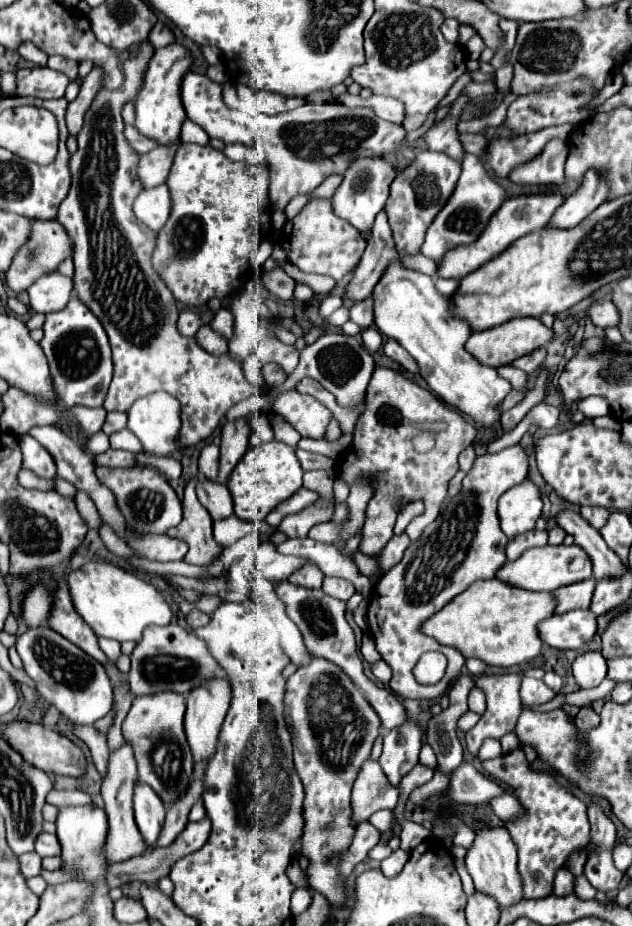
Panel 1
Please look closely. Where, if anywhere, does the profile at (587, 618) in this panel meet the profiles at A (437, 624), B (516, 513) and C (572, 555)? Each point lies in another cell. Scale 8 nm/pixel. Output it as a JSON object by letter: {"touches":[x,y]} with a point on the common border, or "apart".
{"A":{"touches":[539,632]},"B":"apart","C":"apart"}

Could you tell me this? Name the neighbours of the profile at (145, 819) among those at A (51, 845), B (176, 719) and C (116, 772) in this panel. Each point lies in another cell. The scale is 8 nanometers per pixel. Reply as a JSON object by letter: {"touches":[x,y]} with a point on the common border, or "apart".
{"A":"apart","B":{"touches":[154,792]},"C":{"touches":[134,819]}}

